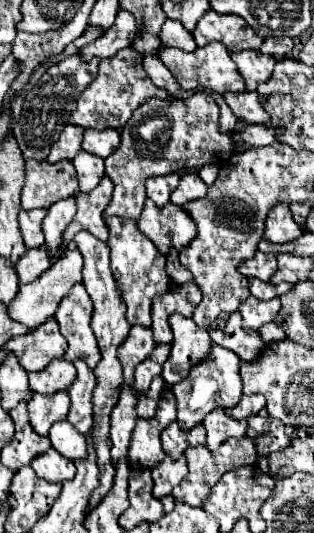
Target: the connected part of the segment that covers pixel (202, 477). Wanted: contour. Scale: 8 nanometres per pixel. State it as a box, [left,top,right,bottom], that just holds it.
[171,437,257,507]

